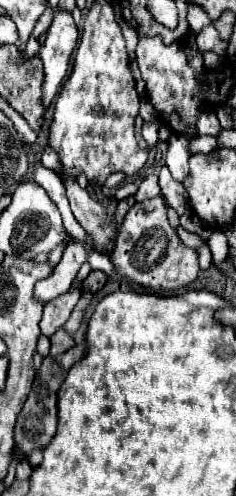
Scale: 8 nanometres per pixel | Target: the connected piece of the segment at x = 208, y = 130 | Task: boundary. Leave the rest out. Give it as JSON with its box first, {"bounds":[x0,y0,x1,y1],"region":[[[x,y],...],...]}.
{"bounds":[196,112,220,136],"region":[[[200,112],[196,126],[198,126],[198,134],[208,134],[208,136],[220,134],[220,122],[214,112]]]}

